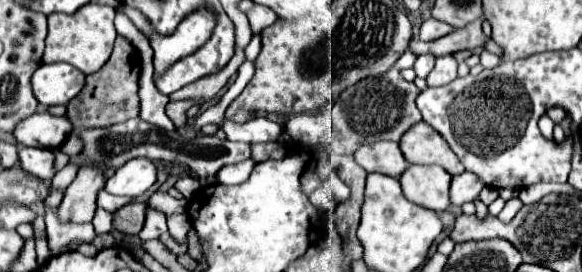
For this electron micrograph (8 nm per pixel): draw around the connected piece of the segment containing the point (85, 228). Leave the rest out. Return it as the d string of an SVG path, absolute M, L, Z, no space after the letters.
M46 209L46 233L48 233L48 249L50 255L62 253L72 239L92 241L96 237L92 223L64 223L52 209Z

